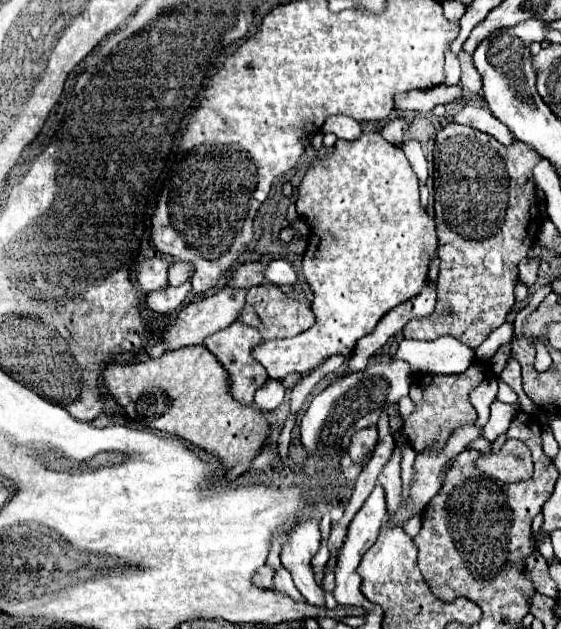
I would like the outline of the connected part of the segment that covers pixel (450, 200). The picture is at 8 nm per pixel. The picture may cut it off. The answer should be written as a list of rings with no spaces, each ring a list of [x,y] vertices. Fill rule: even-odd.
[[[448,124],[436,134],[434,142],[434,194],[436,194],[436,232],[438,232],[438,258],[440,276],[436,284],[438,304],[434,314],[422,320],[408,322],[404,326],[404,338],[435,340],[438,336],[454,336],[457,340],[478,348],[486,336],[506,322],[506,314],[514,306],[514,286],[518,282],[518,262],[526,258],[534,246],[538,230],[542,226],[542,214],[538,208],[536,184],[532,180],[532,168],[542,160],[536,150],[524,142],[514,140],[510,146],[502,146],[496,138],[462,124]],[[442,310],[450,310],[448,316]]]

